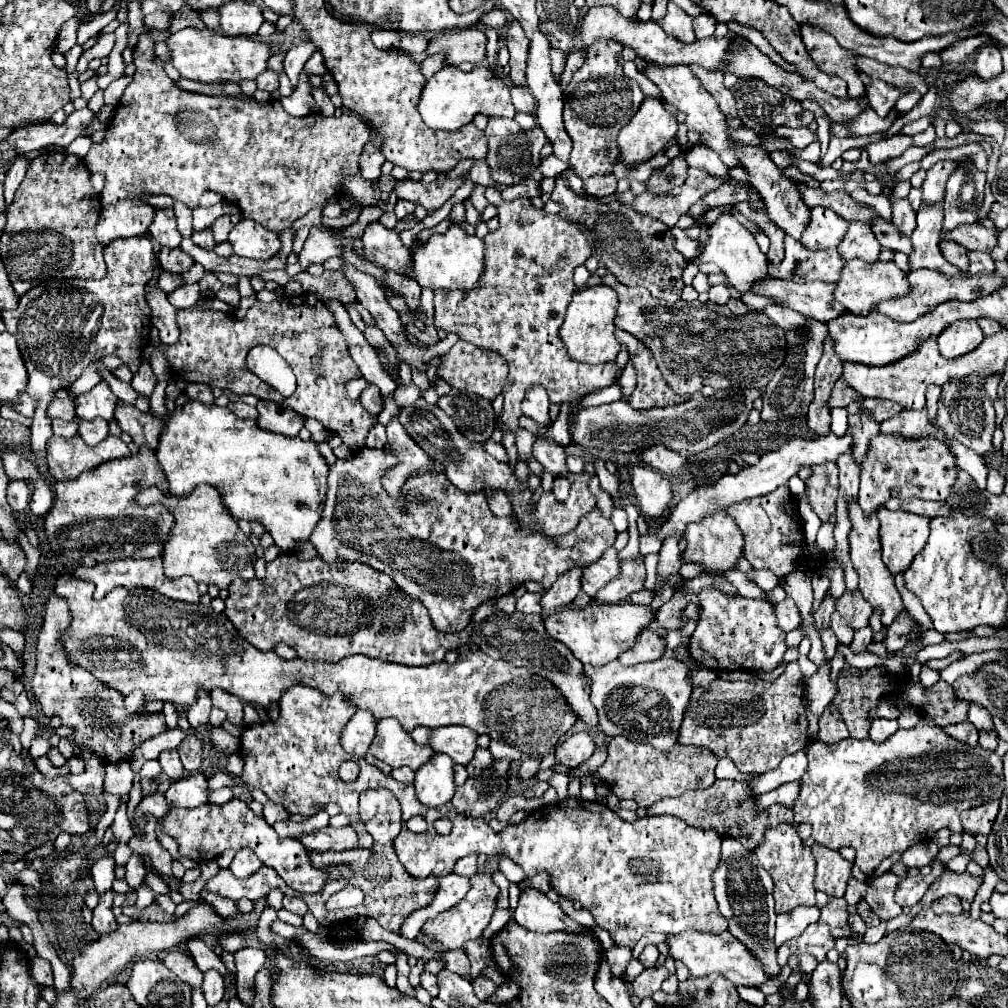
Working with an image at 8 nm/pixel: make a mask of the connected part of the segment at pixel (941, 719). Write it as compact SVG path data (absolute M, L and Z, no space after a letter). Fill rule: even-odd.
M939 679L933 687L925 689L925 705L923 705L923 715L931 717L935 725L947 727L953 723L961 723L967 719L969 705L967 701L957 699L953 687Z

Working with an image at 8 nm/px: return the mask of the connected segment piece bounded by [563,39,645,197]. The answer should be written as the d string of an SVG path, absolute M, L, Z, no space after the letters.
M597 39L589 47L587 63L577 69L567 89L589 89L585 95L569 93L565 97L563 121L565 129L573 141L571 151L571 167L583 179L585 193L589 197L609 197L617 191L617 177L613 173L613 163L607 159L607 147L611 141L617 139L621 127L629 123L629 119L639 109L641 101L645 99L639 85L623 75L623 47L609 39Z

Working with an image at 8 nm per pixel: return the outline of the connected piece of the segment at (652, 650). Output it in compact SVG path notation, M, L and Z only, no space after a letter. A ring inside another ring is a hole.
M643 629L639 633L639 639L635 639L635 647L631 647L631 651L623 651L623 655L619 655L619 661L623 665L655 661L663 655L663 649L665 649L663 639L659 635L655 635L651 629Z

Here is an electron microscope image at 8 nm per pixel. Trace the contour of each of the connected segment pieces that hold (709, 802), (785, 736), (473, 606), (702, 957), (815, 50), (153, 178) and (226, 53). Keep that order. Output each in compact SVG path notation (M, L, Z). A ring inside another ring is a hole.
M717 779L705 791L687 791L677 799L663 799L651 805L647 809L647 815L673 815L691 823L691 827L715 829L721 837L739 839L739 843L743 843L747 851L755 851L755 847L763 841L763 831L767 831L767 827L775 827L783 821L793 821L793 809L785 805L771 805L769 809L757 811L757 797L759 795L749 787L749 783Z
M791 661L791 663L787 665L785 673L783 673L779 679L775 679L773 683L769 683L769 681L757 681L757 683L739 683L739 681L735 681L735 683L731 683L731 681L715 679L713 685L709 685L707 689L695 687L695 689L693 689L693 695L691 695L691 701L689 701L689 705L687 705L687 711L685 711L685 719L683 719L681 731L679 731L679 743L681 743L681 745L701 745L701 747L711 749L717 757L731 757L733 763L735 763L735 767L737 767L739 771L743 771L743 773L751 773L751 771L755 771L755 773L765 773L765 771L769 771L769 769L775 769L775 767L781 763L781 759L783 759L785 755L797 753L797 751L803 749L805 743L807 743L805 703L803 703L803 695L799 693L799 687L797 687L797 683L799 683L801 679L803 679L803 675L801 675L801 671L799 671L797 661Z
M367 445L355 451L349 459L335 461L329 467L329 489L327 501L313 535L309 537L319 557L325 561L359 561L375 567L377 571L387 573L407 595L417 597L433 619L435 629L441 633L459 633L467 627L469 617L481 605L483 599L495 600L511 593L523 581L543 583L543 559L547 559L547 589L553 581L571 569L573 565L591 565L595 563L607 547L613 547L617 531L613 523L603 517L599 507L593 507L591 513L583 515L575 531L565 537L543 537L523 535L517 519L497 519L485 499L483 491L465 493L459 491L445 474L423 473L411 477L403 487L403 499L391 501L381 485L381 475L395 465L395 457L385 449L369 449Z
M683 931L679 935L669 935L667 945L671 957L681 959L695 977L719 973L725 979L733 981L735 985L745 985L745 987L759 987L761 983L767 981L767 973L763 969L761 959L755 957L751 951L747 951L747 947L743 947L743 943L739 943L739 939L735 939L729 931L723 931L719 935L701 933L701 931Z
M811 23L801 25L801 39L815 67L845 79L851 97L863 95L863 81L861 81L863 71L855 67L855 59L859 57L855 55L855 51L847 51L847 47L839 47L833 35L827 35L827 31L819 31L819 27L811 27Z
M143 33L133 53L133 63L137 67L133 81L119 99L105 139L93 143L83 159L91 173L105 175L105 187L99 193L101 207L125 199L145 201L149 195L165 193L175 201L185 203L189 209L195 209L205 191L215 191L223 195L225 201L237 205L243 211L243 217L255 219L263 227L281 233L309 209L325 207L331 199L341 199L345 195L341 187L343 173L361 175L359 157L371 139L371 127L359 119L359 115L343 113L341 117L325 117L321 113L311 113L305 117L291 117L279 101L259 103L245 93L227 97L183 91L173 85L161 67L151 63L151 57L153 41Z
M185 27L185 29L179 29L177 33L171 33L165 43L171 51L169 61L173 63L173 67L185 79L195 79L203 83L217 83L217 81L239 83L241 79L255 79L259 73L265 71L267 59L271 57L271 47L265 43L253 41L249 37L217 35L211 29Z

